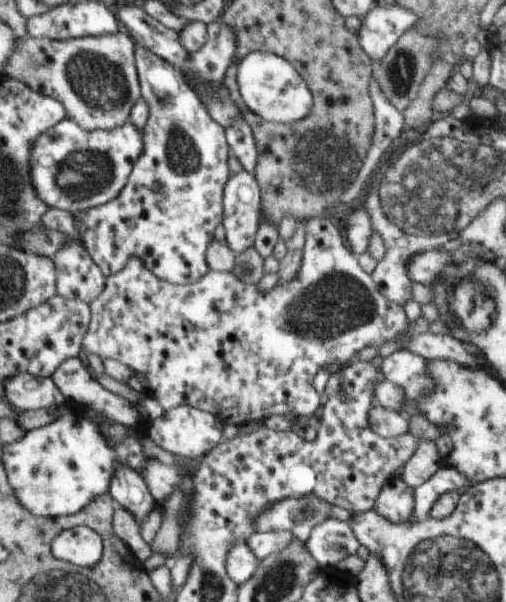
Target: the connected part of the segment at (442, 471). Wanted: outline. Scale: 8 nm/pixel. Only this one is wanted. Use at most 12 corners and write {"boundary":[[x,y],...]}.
{"boundary":[[440,465],[413,489],[408,521],[428,518],[443,492],[470,485],[458,470]]}

